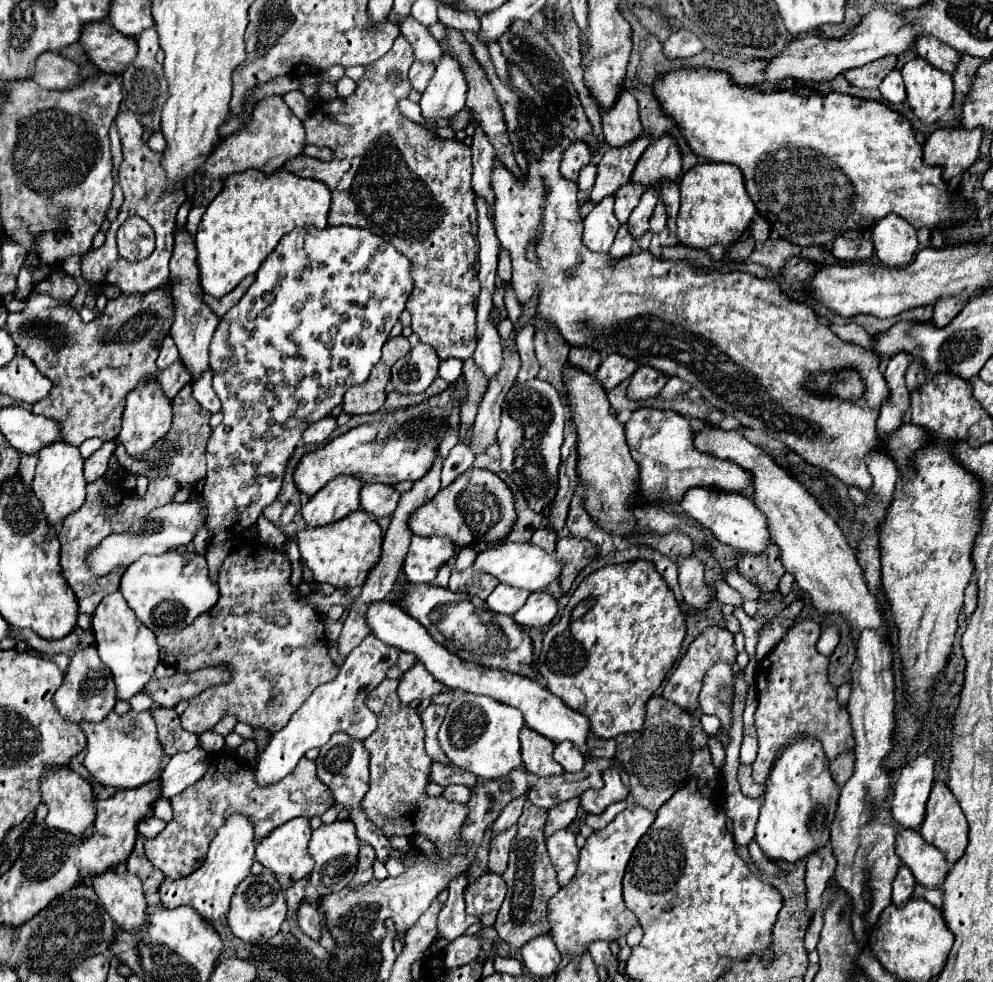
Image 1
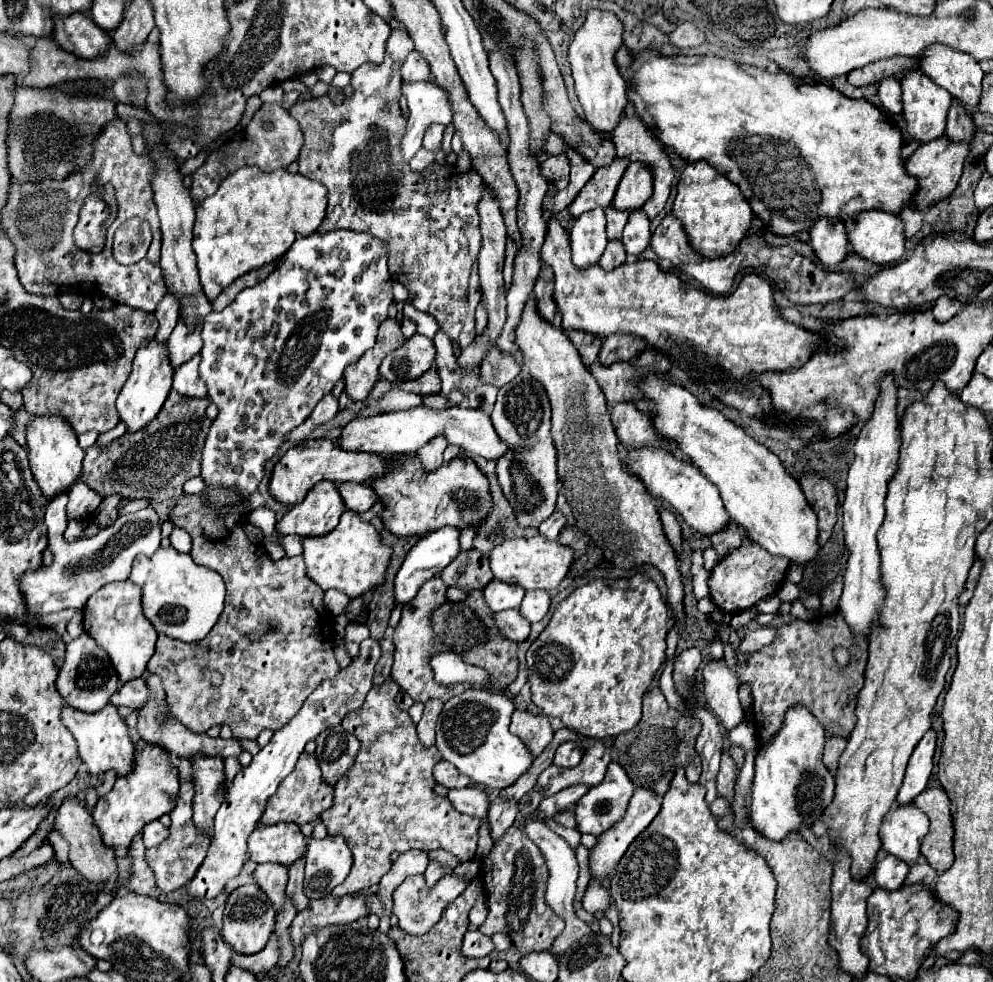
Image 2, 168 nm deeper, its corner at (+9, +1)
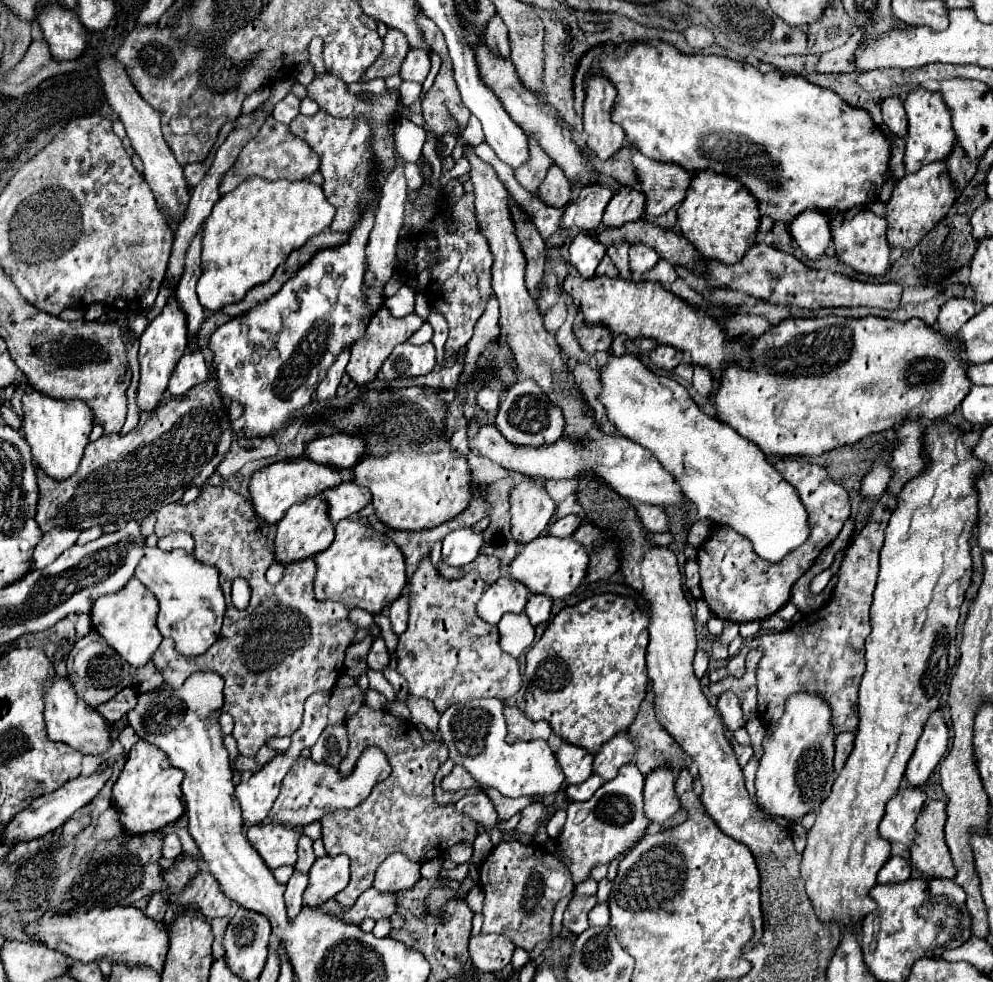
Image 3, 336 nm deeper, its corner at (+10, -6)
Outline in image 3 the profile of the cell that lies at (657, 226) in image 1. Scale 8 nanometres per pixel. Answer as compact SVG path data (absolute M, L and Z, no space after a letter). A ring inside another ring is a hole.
M631 143L629 149L639 187L647 195L645 213L657 217L667 213L671 207L677 207L685 199L685 189L691 181L689 173L683 171L683 167L677 163L659 163L641 155L641 151L637 151Z

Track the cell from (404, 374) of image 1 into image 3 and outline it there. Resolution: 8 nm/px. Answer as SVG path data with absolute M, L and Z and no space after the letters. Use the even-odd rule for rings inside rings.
M401 343L393 349L393 353L383 363L381 371L387 381L403 379L403 377L419 377L431 373L435 367L435 347L433 343L411 345Z

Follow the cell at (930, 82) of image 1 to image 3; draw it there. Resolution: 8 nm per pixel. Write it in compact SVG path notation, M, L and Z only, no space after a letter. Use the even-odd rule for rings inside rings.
M919 87L907 95L903 105L907 111L907 119L909 119L905 167L909 173L915 173L923 165L933 163L937 159L945 159L951 153L951 149L955 145L955 131L951 127L951 111L945 105L941 93L933 93L933 91Z

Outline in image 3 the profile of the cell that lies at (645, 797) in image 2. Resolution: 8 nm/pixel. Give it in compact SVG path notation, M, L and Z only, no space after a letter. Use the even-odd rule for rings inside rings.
M659 767L645 777L645 819L649 823L665 823L677 813L679 803L673 791L675 775L669 767Z

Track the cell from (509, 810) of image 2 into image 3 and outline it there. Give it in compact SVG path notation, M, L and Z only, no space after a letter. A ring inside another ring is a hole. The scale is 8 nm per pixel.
M485 789L485 793L487 793L487 797L493 801L497 813L499 813L499 821L511 819L517 811L521 811L523 807L527 807L527 805L531 805L531 803L535 801L535 797L529 797L529 795L517 797L517 799L509 799L509 797L503 797L503 795L501 795L499 791L495 791L495 789Z

